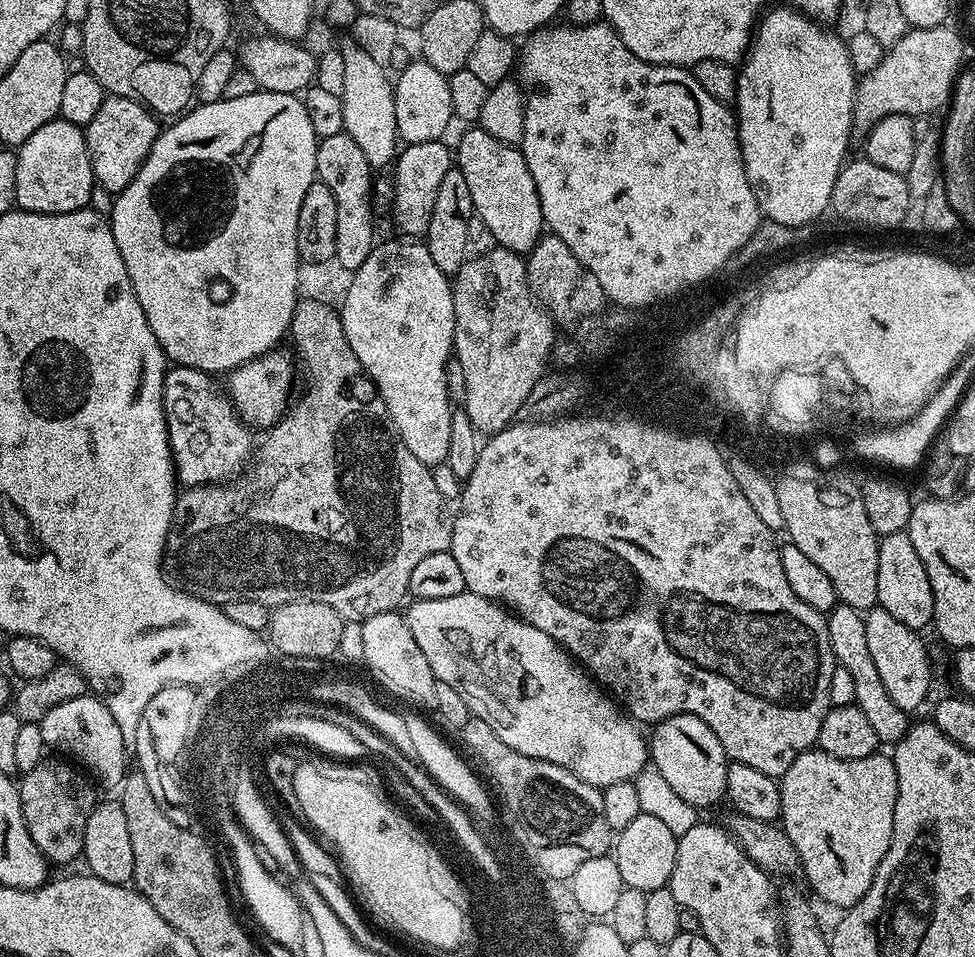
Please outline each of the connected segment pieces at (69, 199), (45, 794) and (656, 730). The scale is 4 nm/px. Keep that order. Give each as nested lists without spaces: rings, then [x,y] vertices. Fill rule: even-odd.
[[[57,118],[34,130],[16,152],[18,198],[16,208],[53,216],[89,207],[94,185],[92,159],[88,156],[86,132],[81,125]]]
[[[42,762],[34,766],[34,770],[23,773],[24,781],[21,779],[18,784],[20,801],[24,821],[28,823],[32,836],[40,845],[44,859],[53,865],[68,864],[71,860],[81,859],[84,851],[86,818],[90,818],[90,814],[95,810],[98,797],[92,789],[93,781],[83,771],[77,770],[71,763],[48,763]]]
[[[674,714],[670,718],[660,721],[651,729],[651,732],[650,763],[658,766],[659,772],[666,777],[666,783],[672,787],[674,794],[678,794],[678,798],[682,798],[697,810],[703,810],[703,808],[708,808],[711,804],[725,799],[726,774],[730,761],[722,750],[722,742],[718,742],[714,730],[710,730],[710,726],[706,726],[706,722],[702,722],[702,718],[698,718],[694,714]]]

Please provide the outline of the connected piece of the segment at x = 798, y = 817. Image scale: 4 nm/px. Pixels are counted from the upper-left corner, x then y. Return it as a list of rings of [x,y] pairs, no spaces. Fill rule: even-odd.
[[[819,750],[803,752],[794,758],[794,762],[790,762],[790,770],[779,777],[778,783],[778,820],[790,842],[794,842],[794,850],[798,850],[803,879],[808,879],[812,886],[811,895],[833,904],[839,910],[853,908],[864,897],[866,890],[870,890],[870,882],[874,882],[874,874],[890,846],[898,794],[895,759],[891,755],[877,754],[857,760],[843,760]]]

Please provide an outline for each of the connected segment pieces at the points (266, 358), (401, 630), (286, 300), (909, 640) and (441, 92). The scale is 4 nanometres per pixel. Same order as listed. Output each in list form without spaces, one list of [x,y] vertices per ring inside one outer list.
[[[273,350],[262,354],[227,373],[226,395],[235,408],[236,415],[248,425],[249,429],[271,429],[272,425],[279,424],[289,411],[290,401],[293,399],[292,356],[288,352],[280,351]]]
[[[399,611],[386,614],[374,614],[374,618],[362,623],[362,650],[364,651],[363,663],[380,679],[380,684],[388,692],[393,692],[400,700],[409,700],[412,704],[435,705],[434,686],[438,682],[434,670],[430,670],[430,662],[422,654],[418,642],[414,642],[414,634],[410,634],[407,619]]]
[[[258,90],[254,94],[246,94],[246,98],[200,104],[185,111],[172,123],[176,122],[157,135],[136,177],[115,197],[110,217],[114,242],[118,242],[122,262],[126,262],[126,270],[130,274],[134,294],[142,306],[142,314],[150,316],[150,324],[164,324],[164,320],[168,320],[168,324],[186,324],[186,334],[190,334],[190,338],[204,338],[204,342],[246,342],[246,334],[270,334],[270,322],[286,322],[292,320],[295,314],[302,265],[298,254],[298,210],[302,210],[302,198],[306,198],[306,190],[310,190],[317,179],[318,137],[310,124],[303,99],[296,94]]]
[[[879,606],[868,609],[864,616],[864,625],[870,658],[874,658],[874,667],[878,669],[878,675],[882,678],[882,686],[886,686],[886,694],[890,694],[894,706],[898,706],[903,712],[915,713],[915,708],[923,706],[924,699],[932,688],[932,666],[928,662],[928,648],[920,641],[921,633],[910,626],[902,626],[898,618],[893,618],[887,610]]]
[[[416,58],[413,64],[408,64],[400,72],[400,77],[394,80],[394,118],[396,119],[396,135],[405,145],[421,144],[431,140],[440,140],[447,130],[448,123],[454,120],[451,106],[449,77],[443,76],[434,66],[430,66],[423,58]]]

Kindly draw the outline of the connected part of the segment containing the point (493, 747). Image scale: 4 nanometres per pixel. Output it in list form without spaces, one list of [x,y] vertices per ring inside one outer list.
[[[469,715],[462,735],[469,754],[480,763],[479,771],[488,775],[500,795],[505,826],[512,831],[518,848],[528,850],[545,877],[567,881],[582,862],[609,855],[614,833],[606,822],[606,814],[602,814],[601,789],[582,782],[582,778],[562,766],[554,766],[554,762],[518,754],[477,716]]]

